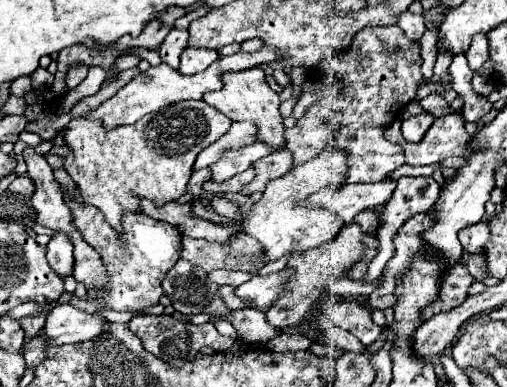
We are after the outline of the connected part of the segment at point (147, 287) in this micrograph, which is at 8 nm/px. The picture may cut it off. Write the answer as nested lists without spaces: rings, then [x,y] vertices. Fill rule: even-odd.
[[[64,195],[64,203],[70,207],[74,217],[74,227],[82,233],[84,241],[90,243],[98,255],[102,257],[102,263],[108,273],[108,281],[102,287],[88,289],[88,299],[76,299],[72,297],[72,305],[88,311],[88,303],[96,305],[96,309],[114,309],[114,311],[140,311],[144,307],[156,305],[162,297],[162,279],[168,273],[170,267],[180,259],[182,251],[182,239],[180,231],[172,227],[170,223],[156,221],[152,217],[146,217],[138,211],[126,211],[122,215],[122,231],[116,231],[96,207],[74,201],[70,195]],[[94,299],[100,299],[102,303],[94,303]]]

